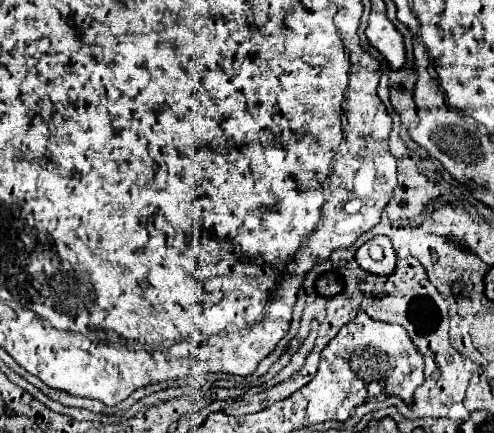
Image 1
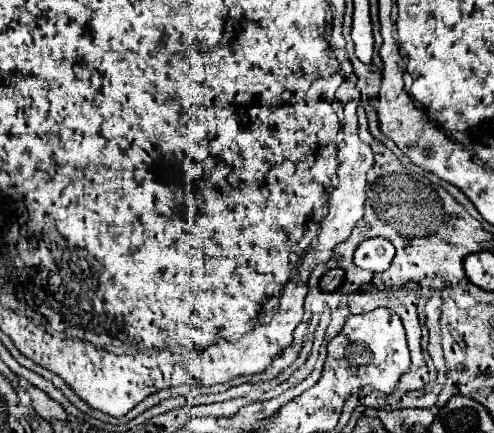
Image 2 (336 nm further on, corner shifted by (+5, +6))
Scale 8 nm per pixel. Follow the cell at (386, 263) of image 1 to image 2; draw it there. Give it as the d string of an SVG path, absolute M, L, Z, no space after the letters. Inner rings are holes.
M369 238L363 240L355 254L353 254L353 262L355 266L369 270L369 272L385 272L391 266L391 260L395 256L395 246L387 240L387 238Z

